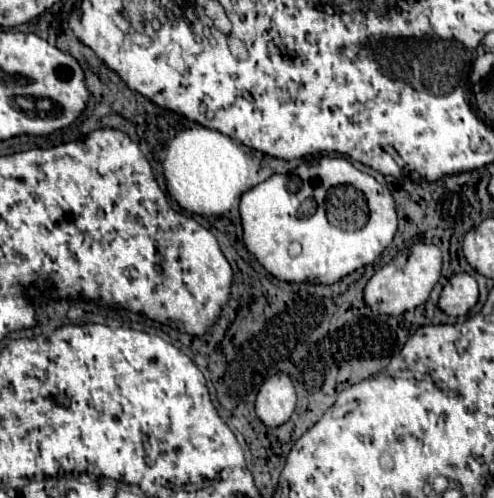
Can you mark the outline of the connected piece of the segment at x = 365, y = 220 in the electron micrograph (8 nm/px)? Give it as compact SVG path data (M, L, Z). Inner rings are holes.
M340 157L302 163L294 173L272 175L262 181L242 195L240 217L244 243L268 273L280 281L300 283L316 279L328 285L372 263L392 243L398 225L390 191L372 175L358 171ZM310 197L316 201L316 207L302 209L302 203ZM290 243L300 243L302 251L290 255Z

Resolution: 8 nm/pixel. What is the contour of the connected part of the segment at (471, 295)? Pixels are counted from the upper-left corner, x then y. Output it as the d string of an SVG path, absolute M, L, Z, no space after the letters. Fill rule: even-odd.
M456 273L440 295L440 309L448 315L466 315L478 303L478 283L468 273Z

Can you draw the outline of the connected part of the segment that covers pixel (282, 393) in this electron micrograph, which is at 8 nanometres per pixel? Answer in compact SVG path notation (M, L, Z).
M288 373L268 377L256 397L256 415L268 427L278 427L290 419L296 409L296 391Z

